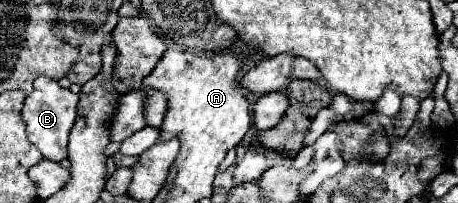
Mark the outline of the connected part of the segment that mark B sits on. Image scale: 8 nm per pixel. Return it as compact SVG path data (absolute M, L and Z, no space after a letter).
M39 76L35 80L35 88L27 96L23 106L23 120L27 124L29 142L37 146L47 160L61 162L67 158L67 140L77 120L77 102L79 96L73 94L69 88L61 88L57 80L51 80L47 76Z

